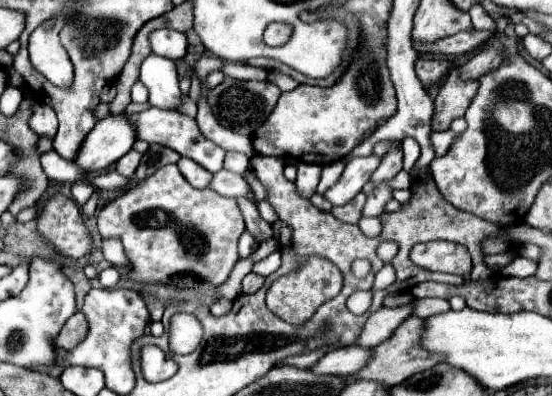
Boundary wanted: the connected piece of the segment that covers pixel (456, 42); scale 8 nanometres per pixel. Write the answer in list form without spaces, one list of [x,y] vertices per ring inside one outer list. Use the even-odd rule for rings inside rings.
[[[473,29],[473,31],[461,31],[461,33],[457,33],[457,35],[439,39],[439,41],[433,43],[433,45],[415,43],[413,47],[415,47],[419,53],[461,55],[461,53],[467,53],[467,51],[473,51],[473,49],[485,45],[489,39],[491,39],[491,31],[477,31],[477,29]]]

